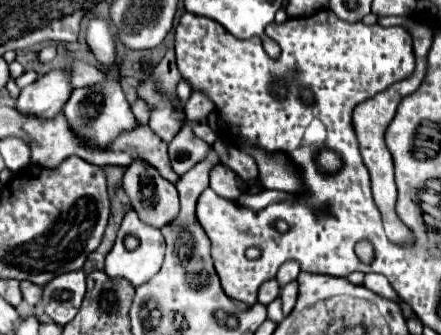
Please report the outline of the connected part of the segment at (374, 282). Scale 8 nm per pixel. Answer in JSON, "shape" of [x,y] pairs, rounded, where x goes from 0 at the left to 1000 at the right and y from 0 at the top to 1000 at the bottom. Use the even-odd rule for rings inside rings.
{"shape":[[[832,818],[828,836],[823,836],[823,854],[837,860],[837,866],[846,866],[846,872],[855,872],[855,878],[864,878],[864,884],[873,884],[873,890],[900,896],[896,866],[891,866],[891,860],[878,848],[878,836],[873,836],[868,824],[859,824],[859,818]]]}

